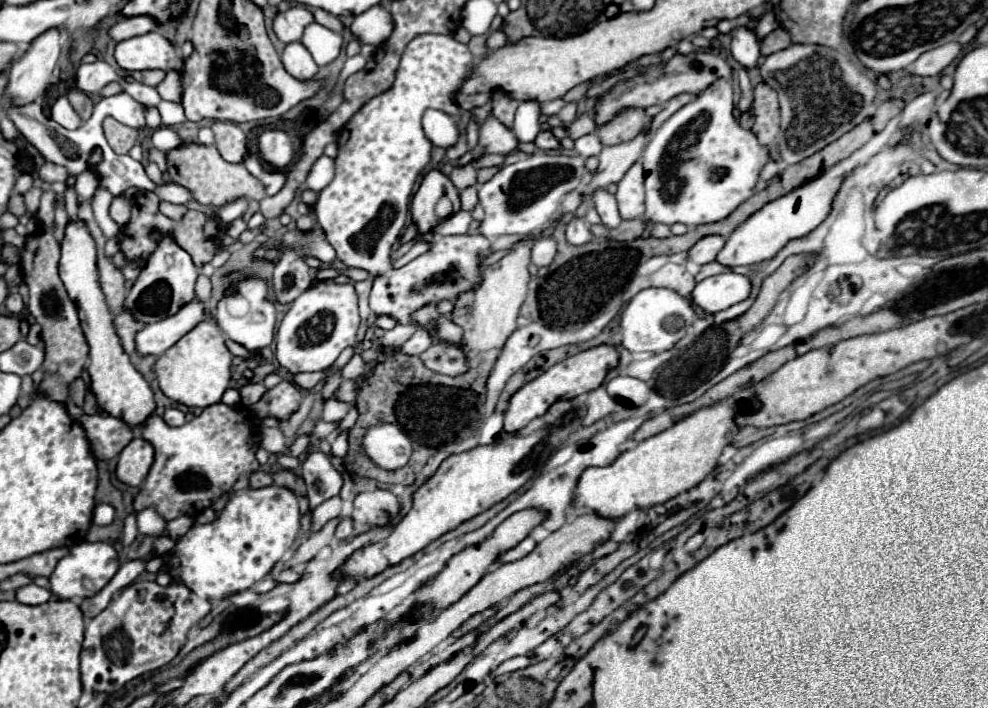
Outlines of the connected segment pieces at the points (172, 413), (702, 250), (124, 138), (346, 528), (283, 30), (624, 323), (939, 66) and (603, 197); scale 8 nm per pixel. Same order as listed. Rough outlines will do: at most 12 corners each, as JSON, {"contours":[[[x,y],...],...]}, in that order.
{"contours":[[[166,409],[162,419],[170,427],[186,423],[184,413],[178,409]],[[710,235],[700,239],[688,259],[706,265],[724,247],[724,237]],[[104,121],[104,135],[114,153],[126,155],[140,131]],[[344,517],[336,529],[338,541],[348,541],[354,531],[352,519]],[[290,7],[274,19],[284,43],[300,41],[304,27],[314,23],[306,7]],[[644,289],[622,311],[628,351],[672,349],[692,325],[692,303]],[[950,41],[922,53],[916,75],[938,75],[960,55],[962,45]],[[606,189],[594,193],[594,207],[604,225],[618,227],[622,217]]]}

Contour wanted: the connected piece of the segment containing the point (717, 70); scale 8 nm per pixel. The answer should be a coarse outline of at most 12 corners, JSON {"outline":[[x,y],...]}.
{"outline":[[710,51],[676,53],[664,69],[620,81],[596,105],[594,121],[624,107],[666,103],[732,79]]}

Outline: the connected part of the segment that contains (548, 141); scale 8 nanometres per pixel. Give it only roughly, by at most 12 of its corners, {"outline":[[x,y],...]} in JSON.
{"outline":[[540,131],[534,145],[542,151],[558,149],[550,131]]}

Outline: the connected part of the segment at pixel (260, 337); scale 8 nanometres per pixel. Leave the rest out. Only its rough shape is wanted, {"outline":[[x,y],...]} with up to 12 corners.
{"outline":[[262,279],[234,285],[218,327],[250,351],[274,339],[276,309]]}

